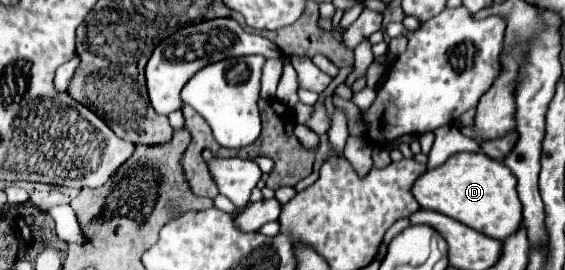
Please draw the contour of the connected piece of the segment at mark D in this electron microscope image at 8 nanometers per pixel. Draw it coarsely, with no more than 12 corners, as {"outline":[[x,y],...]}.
{"outline":[[484,152],[422,174],[414,198],[490,238],[522,226],[516,178]]}

